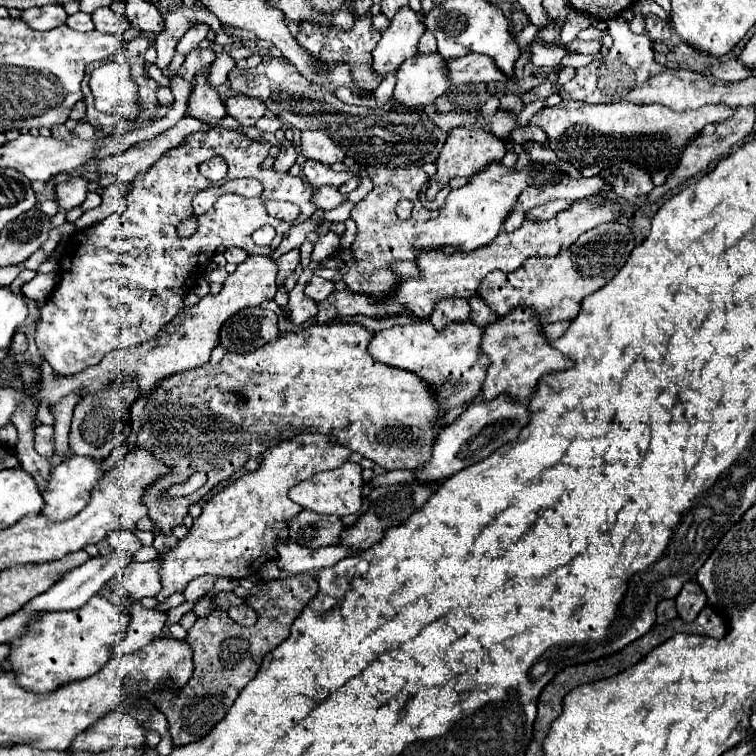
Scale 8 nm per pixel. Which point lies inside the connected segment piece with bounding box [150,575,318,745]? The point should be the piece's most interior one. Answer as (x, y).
(226, 655)

